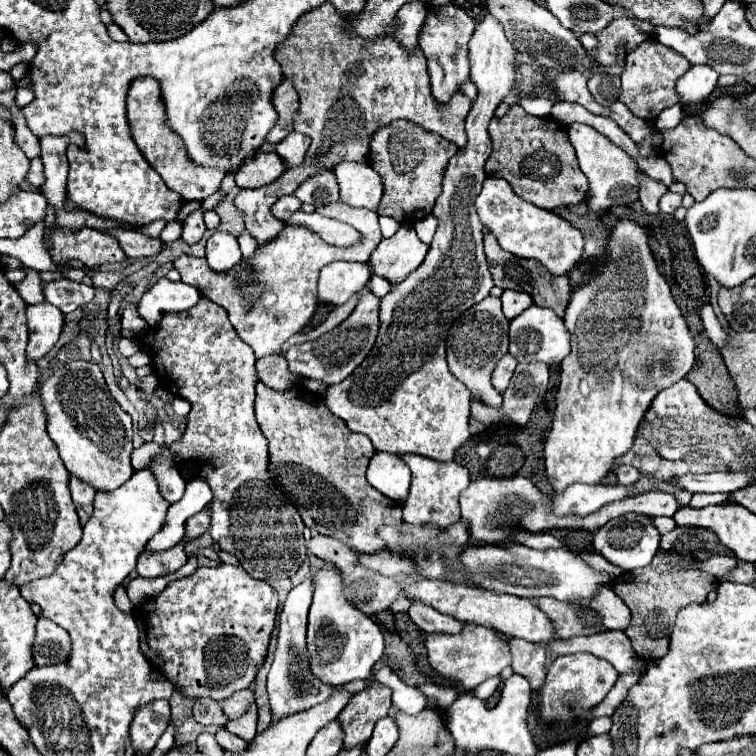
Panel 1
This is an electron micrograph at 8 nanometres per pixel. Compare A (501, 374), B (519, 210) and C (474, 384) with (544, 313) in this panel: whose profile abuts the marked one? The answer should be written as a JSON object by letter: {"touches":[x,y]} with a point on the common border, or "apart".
{"A":{"touches":[513,355]},"B":"apart","C":{"touches":[508,336]}}

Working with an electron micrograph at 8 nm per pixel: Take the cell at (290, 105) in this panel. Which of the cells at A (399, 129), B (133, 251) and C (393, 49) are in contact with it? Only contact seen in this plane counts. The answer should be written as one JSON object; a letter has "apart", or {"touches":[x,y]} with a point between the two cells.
{"A":"apart","B":"apart","C":{"touches":[298,99]}}

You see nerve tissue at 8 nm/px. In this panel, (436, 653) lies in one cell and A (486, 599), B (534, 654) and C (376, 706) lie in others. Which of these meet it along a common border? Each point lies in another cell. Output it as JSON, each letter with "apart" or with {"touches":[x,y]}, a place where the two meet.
{"A":{"touches":[488,627]},"B":{"touches":[510,651]},"C":"apart"}

